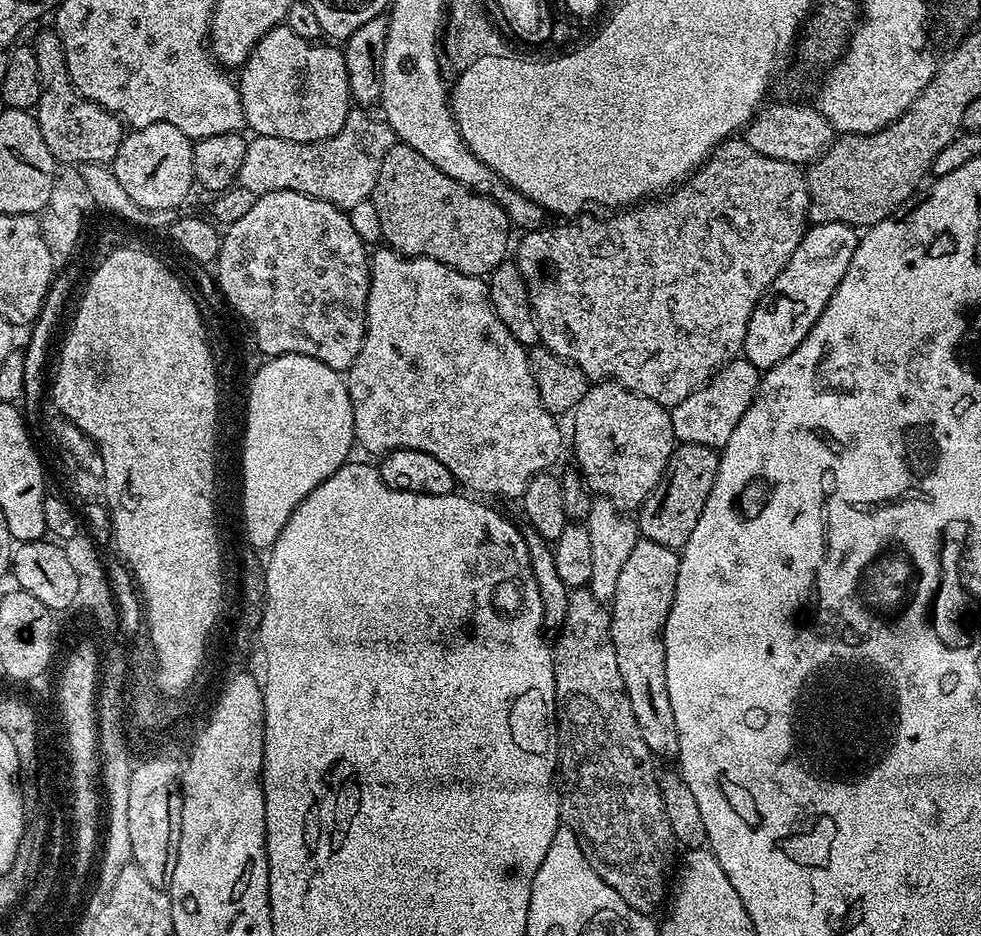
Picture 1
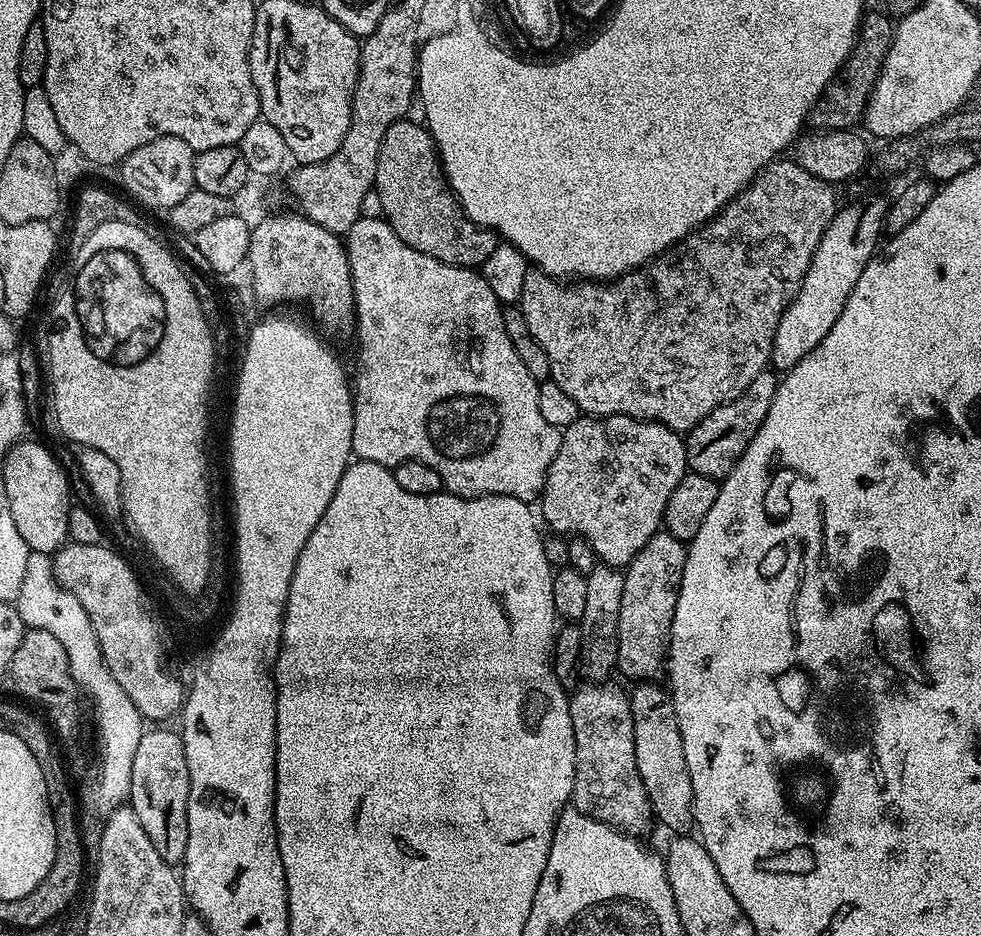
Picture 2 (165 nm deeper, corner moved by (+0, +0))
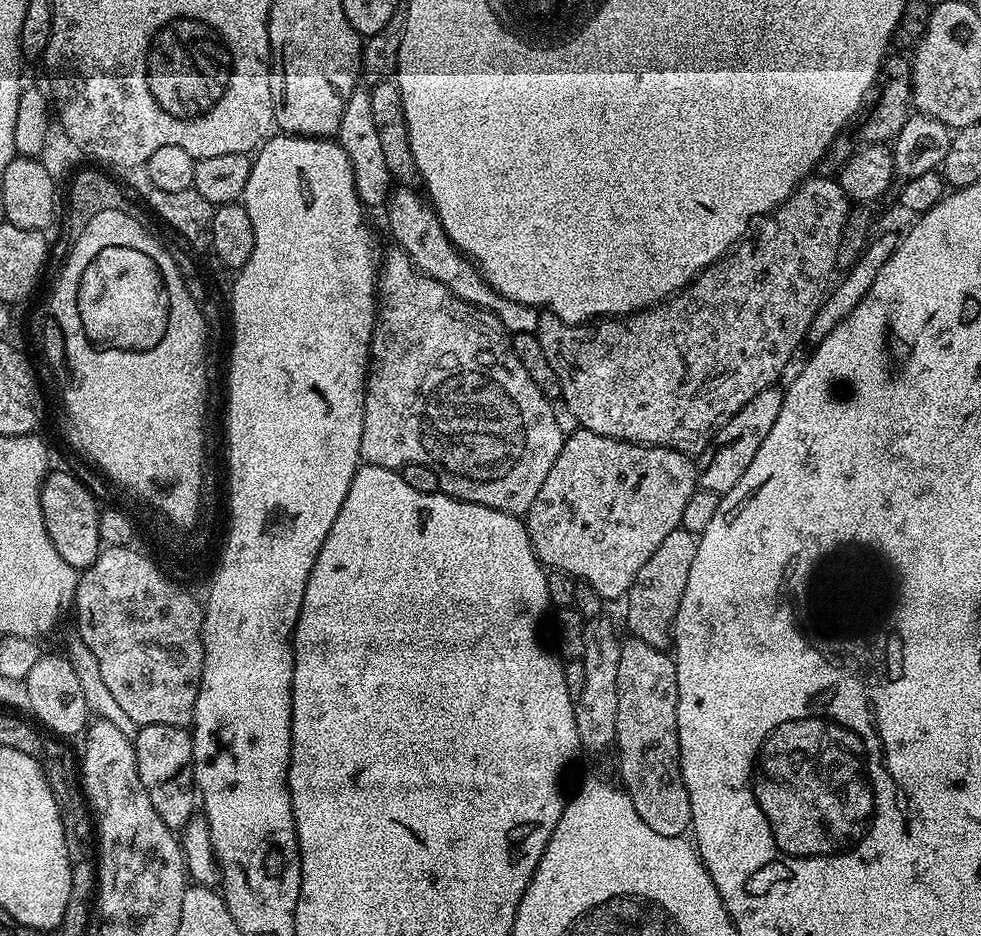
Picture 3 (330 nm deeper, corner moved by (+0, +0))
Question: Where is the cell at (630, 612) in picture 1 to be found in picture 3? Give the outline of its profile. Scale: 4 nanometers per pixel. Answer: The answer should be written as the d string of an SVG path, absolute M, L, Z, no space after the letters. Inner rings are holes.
M679 527L670 530L658 550L650 554L646 566L638 570L631 590L628 591L628 628L635 639L647 642L649 646L665 650L673 647L672 627L676 625L678 606L682 606L682 594L686 590L686 578L690 578L690 566L694 566L697 533Z

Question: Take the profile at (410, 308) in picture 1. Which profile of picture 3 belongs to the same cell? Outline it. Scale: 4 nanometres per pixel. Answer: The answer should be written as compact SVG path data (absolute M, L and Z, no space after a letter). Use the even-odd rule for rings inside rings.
M392 250L389 256L387 253L383 257L378 277L378 319L372 331L372 351L364 389L364 417L360 443L360 459L364 464L397 470L403 468L405 464L430 466L430 470L438 474L440 491L445 496L490 506L494 510L508 512L511 516L523 517L530 510L534 498L538 498L538 490L542 490L542 482L546 482L546 474L550 474L550 466L554 466L554 458L558 458L564 445L566 433L558 430L558 422L554 422L552 405L553 401L544 396L542 390L534 386L534 382L530 382L530 374L526 374L522 362L518 362L514 354L509 332L495 314L470 302L462 302L462 298L446 290L442 282L430 278L425 272L419 272L405 252Z

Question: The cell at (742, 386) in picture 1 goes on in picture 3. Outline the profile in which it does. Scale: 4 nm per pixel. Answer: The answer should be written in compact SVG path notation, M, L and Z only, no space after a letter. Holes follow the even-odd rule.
M773 386L762 390L753 400L746 402L730 422L726 422L709 440L704 451L698 456L698 484L705 492L726 493L746 474L746 466L754 462L754 454L758 454L758 446L770 434L774 421L778 419L778 413L782 411L784 401L784 388Z

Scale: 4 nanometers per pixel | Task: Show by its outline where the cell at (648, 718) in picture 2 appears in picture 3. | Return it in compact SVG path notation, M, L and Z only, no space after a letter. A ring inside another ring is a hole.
M628 638L621 643L620 657L618 658L618 722L616 723L615 751L620 751L620 780L625 792L628 793L630 802L634 802L634 810L638 810L638 818L654 830L654 834L666 834L667 836L684 836L692 827L692 811L690 810L690 798L682 778L680 769L680 739L678 738L678 678L676 677L675 659L665 649L649 646L647 642L635 638Z

